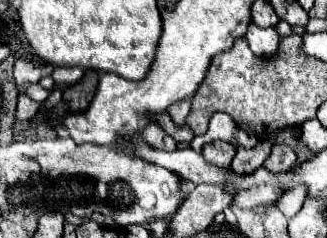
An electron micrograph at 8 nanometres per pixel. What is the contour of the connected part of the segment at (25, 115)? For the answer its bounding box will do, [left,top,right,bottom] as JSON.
[16,93,40,119]

